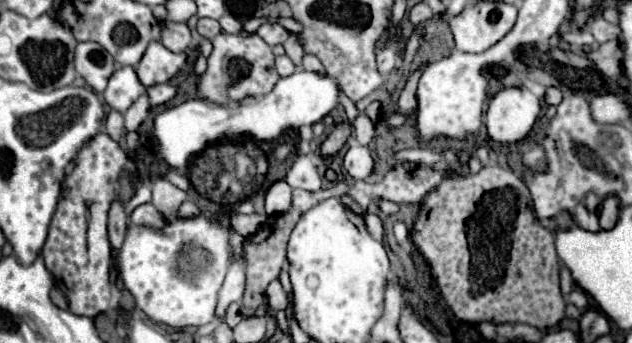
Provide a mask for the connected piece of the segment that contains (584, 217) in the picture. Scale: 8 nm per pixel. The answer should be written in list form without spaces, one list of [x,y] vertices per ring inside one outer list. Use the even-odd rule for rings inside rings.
[[[579,204],[573,212],[575,212],[575,222],[579,224],[579,228],[589,230],[589,232],[599,232],[599,218],[597,218],[597,214],[587,212],[583,204]]]

